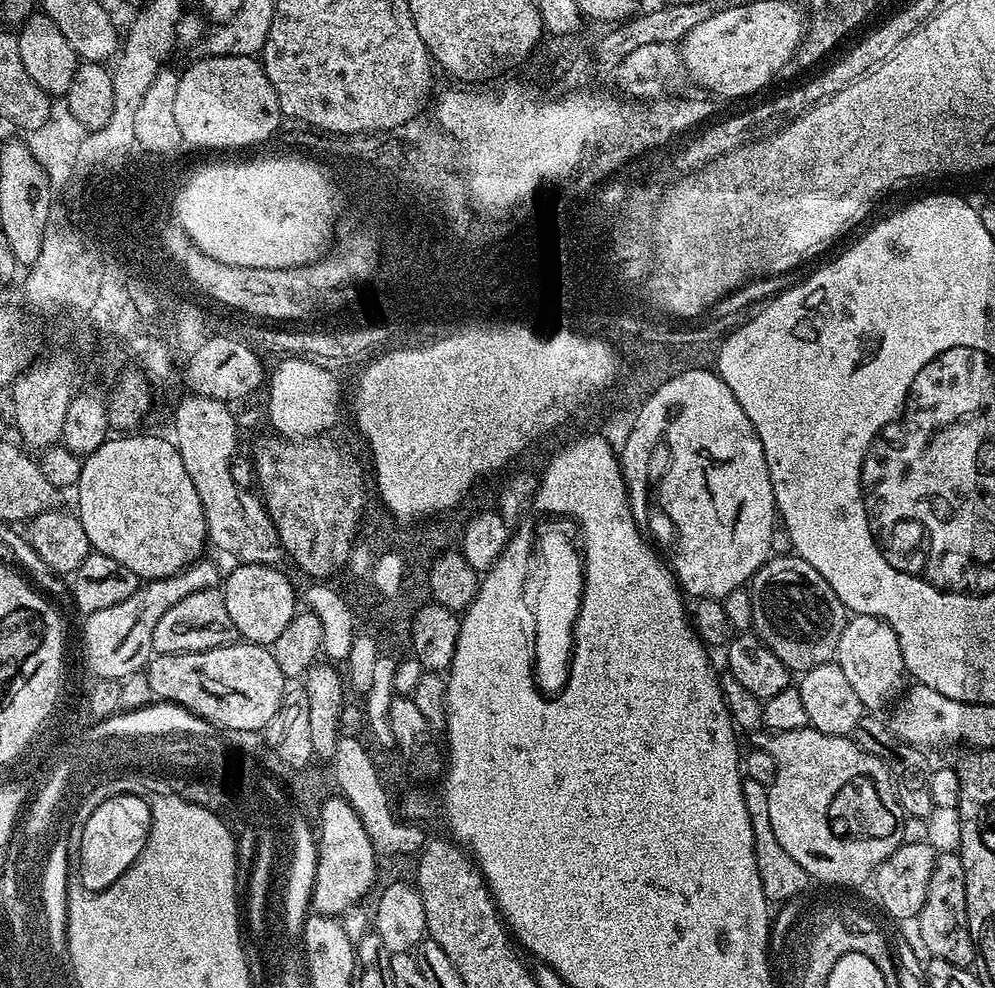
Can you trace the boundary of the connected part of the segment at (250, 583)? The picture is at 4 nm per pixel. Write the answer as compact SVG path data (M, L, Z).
M237 563L235 567L236 569L229 576L227 573L222 580L226 614L230 614L230 622L234 622L237 637L250 644L272 646L298 612L298 592L292 589L287 574L279 572L279 567L242 563Z

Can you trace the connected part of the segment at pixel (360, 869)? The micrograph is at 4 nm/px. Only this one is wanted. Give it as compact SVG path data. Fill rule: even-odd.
M340 794L330 795L318 813L316 877L313 880L311 911L318 916L339 917L351 904L359 904L376 880L378 853L358 814Z

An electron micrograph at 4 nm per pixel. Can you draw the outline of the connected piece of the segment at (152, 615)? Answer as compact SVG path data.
M201 558L183 568L178 574L145 580L126 602L118 602L118 606L110 606L106 610L98 610L94 614L84 616L84 660L93 672L93 677L101 681L121 682L128 675L143 669L154 655L154 626L158 626L158 618L174 606L174 602L182 602L190 594L198 590L216 588L221 583L222 571L212 560Z

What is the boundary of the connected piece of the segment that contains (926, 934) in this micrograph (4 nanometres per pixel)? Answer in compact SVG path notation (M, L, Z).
M941 851L937 855L936 865L930 874L926 902L915 920L929 957L936 956L932 958L950 962L961 970L967 969L966 966L972 959L977 959L976 943L972 941L966 914L966 870L962 870L962 862L955 851Z

